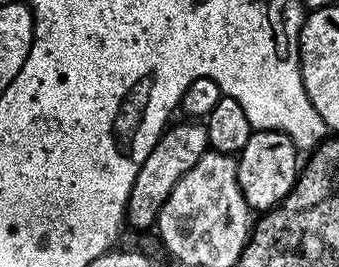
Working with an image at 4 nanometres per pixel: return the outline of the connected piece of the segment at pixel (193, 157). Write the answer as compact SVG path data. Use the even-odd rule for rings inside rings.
M186 122L190 124L171 123L162 137L152 146L152 154L144 158L144 166L140 166L140 174L136 174L136 182L132 186L132 194L126 207L126 220L134 228L155 227L164 202L168 202L168 194L172 194L172 186L200 162L200 158L210 148L208 130L205 123Z

